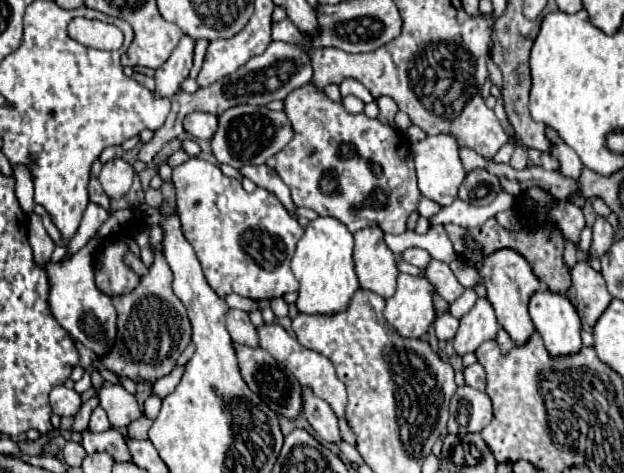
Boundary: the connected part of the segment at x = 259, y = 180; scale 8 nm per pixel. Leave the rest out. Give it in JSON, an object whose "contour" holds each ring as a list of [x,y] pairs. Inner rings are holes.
{"contour":[[[246,165],[246,167],[240,169],[240,173],[242,173],[244,177],[248,177],[248,179],[252,179],[258,187],[272,191],[272,193],[282,201],[282,205],[290,211],[290,215],[294,215],[296,205],[292,203],[290,189],[288,189],[288,185],[278,177],[278,173],[274,173],[274,169],[270,169],[268,165]]]}

